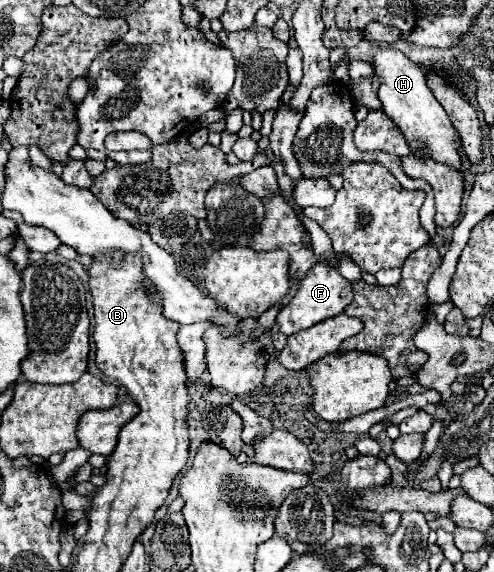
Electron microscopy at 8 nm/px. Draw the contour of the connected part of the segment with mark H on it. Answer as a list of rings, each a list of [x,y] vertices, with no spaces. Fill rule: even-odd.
[[[379,46],[377,48],[373,68],[381,80],[379,100],[383,104],[383,112],[399,126],[399,130],[403,132],[411,152],[415,156],[433,158],[435,162],[447,164],[449,168],[463,172],[461,150],[459,150],[461,148],[459,134],[453,128],[447,112],[443,112],[443,106],[435,100],[433,92],[427,88],[423,68],[413,64],[403,52],[399,52],[391,46]]]

